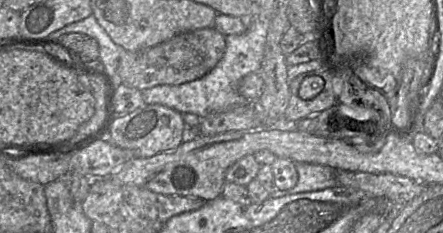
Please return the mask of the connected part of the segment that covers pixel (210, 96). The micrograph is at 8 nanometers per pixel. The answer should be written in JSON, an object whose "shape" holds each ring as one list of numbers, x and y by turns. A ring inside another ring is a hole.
{"shape":[[253,19,247,21,247,29,238,35,224,35,226,49,217,65,200,79,179,85,157,85,141,90,144,101,149,104,161,104,180,113,192,113,200,118,212,113,226,112,245,106,249,100,240,95,237,86,249,73,259,72,265,55,267,33,271,19]]}

